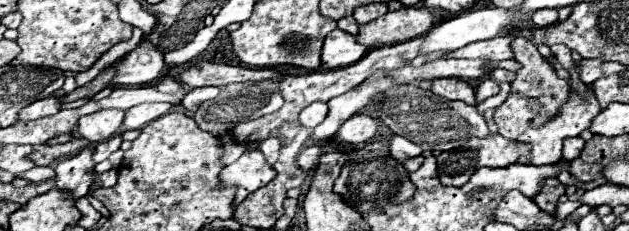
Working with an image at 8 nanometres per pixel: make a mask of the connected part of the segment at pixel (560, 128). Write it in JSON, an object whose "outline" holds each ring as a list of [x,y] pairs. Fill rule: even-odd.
{"outline":[[[591,87],[587,89],[587,95],[581,97],[577,91],[571,89],[571,97],[567,103],[561,105],[559,113],[549,121],[549,123],[543,123],[541,127],[531,127],[531,131],[525,131],[519,141],[527,141],[531,143],[531,157],[521,161],[521,163],[529,163],[529,165],[553,165],[553,163],[559,163],[561,159],[561,149],[563,149],[563,139],[567,137],[575,137],[579,135],[581,131],[589,129],[591,125],[591,119],[601,111]]]}

